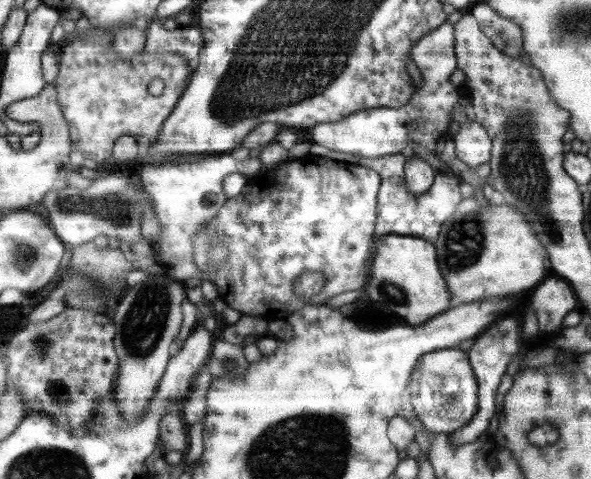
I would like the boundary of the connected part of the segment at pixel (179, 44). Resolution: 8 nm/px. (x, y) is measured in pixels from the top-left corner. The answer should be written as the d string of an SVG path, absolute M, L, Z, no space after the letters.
M154 19L148 23L146 51L148 53L176 54L185 57L192 70L199 64L199 53L205 42L199 27L178 27L164 31L162 21Z

